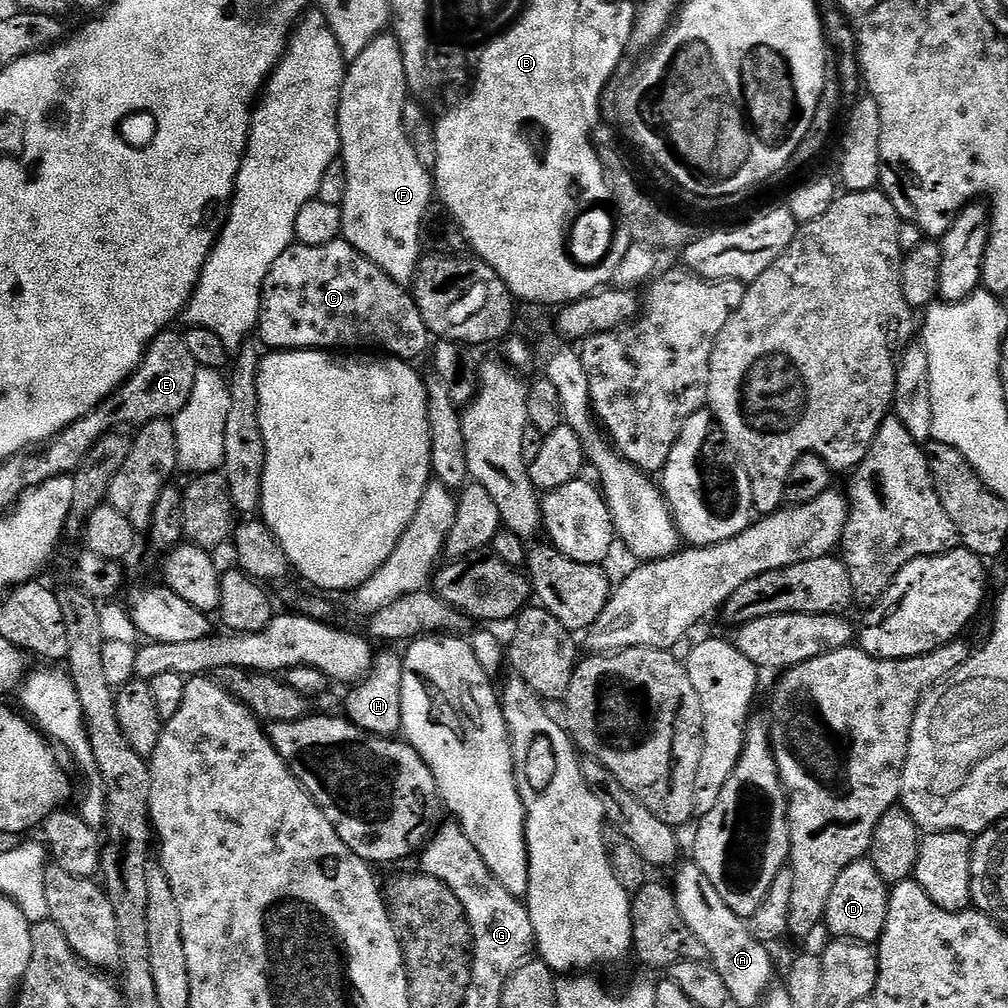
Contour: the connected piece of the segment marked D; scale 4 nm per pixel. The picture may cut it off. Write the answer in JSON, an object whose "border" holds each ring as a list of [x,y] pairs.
{"border":[[[871,859],[855,860],[842,870],[842,874],[838,874],[838,882],[834,882],[834,890],[830,890],[824,915],[826,928],[833,932],[833,937],[875,945],[886,926],[889,891],[889,885],[884,883],[878,870],[874,870]]]}

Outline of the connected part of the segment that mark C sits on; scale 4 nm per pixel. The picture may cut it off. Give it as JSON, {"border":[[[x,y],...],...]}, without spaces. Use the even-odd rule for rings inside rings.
{"border":[[[343,238],[326,242],[326,246],[293,243],[270,266],[258,340],[268,350],[377,348],[377,353],[409,362],[416,362],[430,348],[430,333],[411,291],[378,270]]]}

